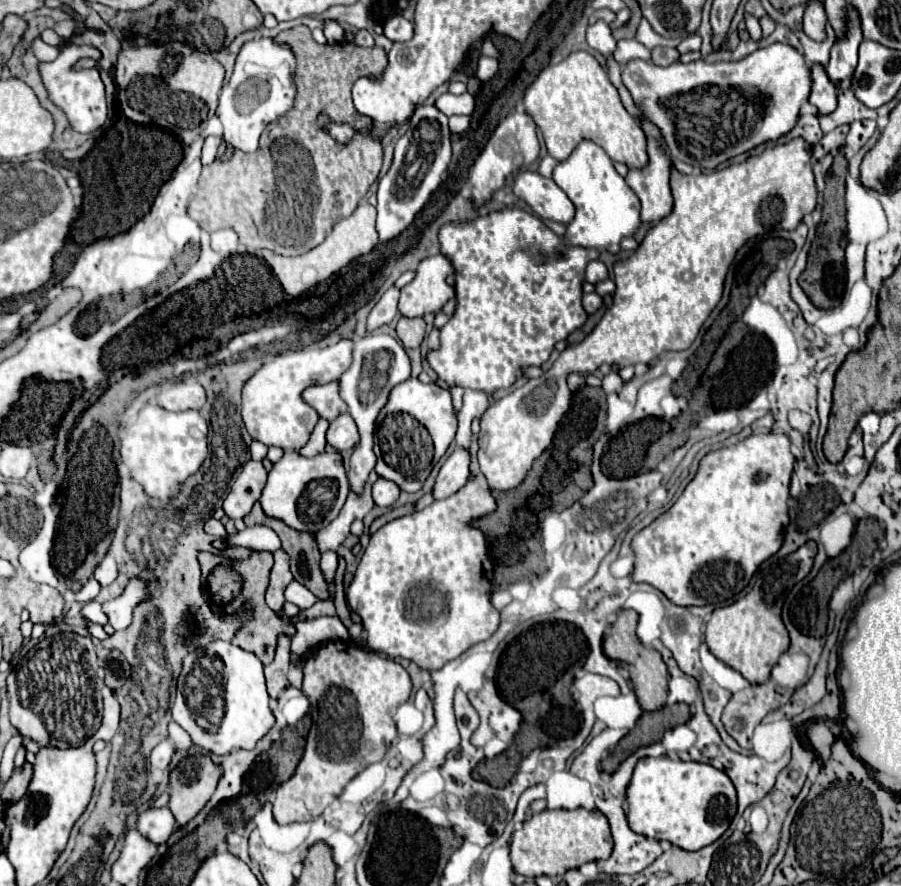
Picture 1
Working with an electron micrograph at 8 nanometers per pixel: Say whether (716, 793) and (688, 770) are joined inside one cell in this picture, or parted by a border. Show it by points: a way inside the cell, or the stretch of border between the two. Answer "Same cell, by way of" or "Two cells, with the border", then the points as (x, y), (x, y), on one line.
Same cell, by way of (696, 787)

